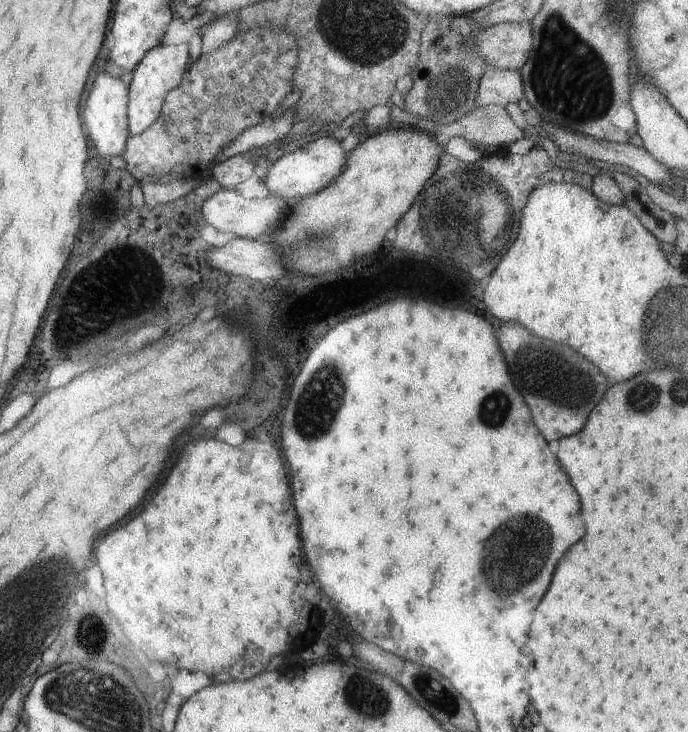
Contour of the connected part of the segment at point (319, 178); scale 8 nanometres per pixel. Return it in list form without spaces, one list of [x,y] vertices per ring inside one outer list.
[[[324,137],[311,141],[293,152],[285,153],[274,164],[269,165],[269,170],[263,181],[266,188],[274,195],[282,197],[287,202],[297,197],[308,196],[320,192],[328,183],[338,178],[344,170],[347,152],[340,148],[340,142],[332,137]]]

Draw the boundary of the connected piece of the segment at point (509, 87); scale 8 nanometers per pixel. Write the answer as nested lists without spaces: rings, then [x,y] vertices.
[[[488,66],[478,82],[477,106],[498,105],[506,107],[514,104],[524,96],[524,81],[520,71],[510,69],[500,70]]]

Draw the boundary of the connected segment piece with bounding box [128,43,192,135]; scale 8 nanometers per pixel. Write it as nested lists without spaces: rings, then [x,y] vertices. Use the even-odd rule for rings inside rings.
[[[186,43],[179,45],[162,45],[150,49],[134,69],[134,76],[129,85],[128,120],[129,134],[137,135],[151,128],[158,116],[166,95],[175,89],[183,79],[184,71],[188,69],[191,58],[191,48]]]

